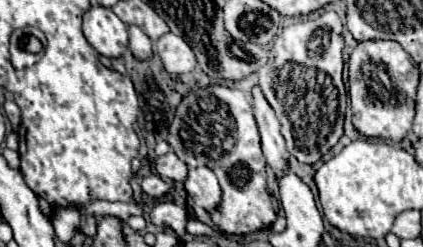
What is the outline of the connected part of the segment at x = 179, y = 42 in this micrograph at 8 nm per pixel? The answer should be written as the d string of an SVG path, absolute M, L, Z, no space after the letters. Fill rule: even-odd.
M166 33L156 41L156 53L168 73L190 73L198 65L192 47L174 33Z

